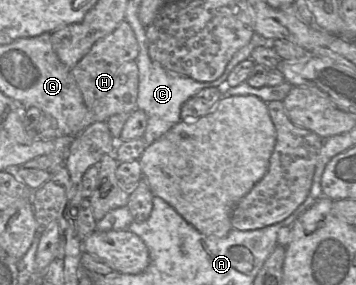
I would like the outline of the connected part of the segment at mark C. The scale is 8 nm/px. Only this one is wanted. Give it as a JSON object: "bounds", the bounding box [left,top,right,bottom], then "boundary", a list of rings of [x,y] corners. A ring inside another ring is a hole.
{"bounds":[136,34,268,145],"boundary":[[[254,34],[251,41],[233,56],[228,63],[224,74],[217,80],[211,82],[198,82],[189,77],[167,72],[151,59],[149,51],[144,51],[144,44],[139,42],[138,44],[139,55],[136,59],[139,70],[137,110],[142,110],[147,115],[147,125],[142,138],[147,145],[150,145],[169,131],[175,124],[181,121],[181,108],[187,100],[206,88],[215,87],[224,89],[225,81],[232,70],[239,63],[250,59],[255,48],[268,43],[265,42],[263,37],[260,37],[258,34]]]}

